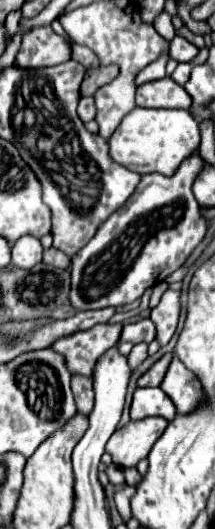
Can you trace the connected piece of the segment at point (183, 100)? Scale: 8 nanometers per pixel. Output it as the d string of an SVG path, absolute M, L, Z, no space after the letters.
M170 76L146 82L136 90L136 106L142 108L190 108L190 94Z

